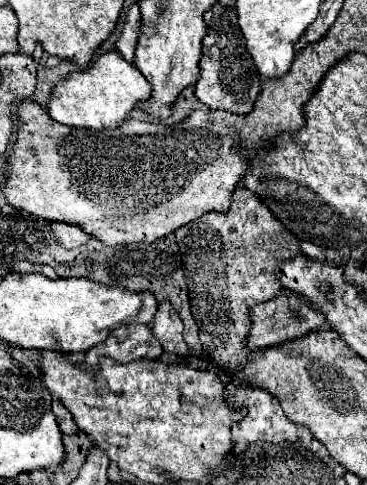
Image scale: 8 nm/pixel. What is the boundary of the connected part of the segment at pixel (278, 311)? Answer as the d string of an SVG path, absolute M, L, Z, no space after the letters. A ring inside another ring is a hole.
M302 294L276 296L274 300L268 300L264 304L256 304L256 306L252 306L252 312L248 312L248 316L252 320L250 334L248 334L248 340L246 340L248 350L260 350L260 348L278 346L278 344L282 344L286 340L304 336L306 332L312 332L312 328L318 328L318 326L322 326L326 322L326 318L320 312L316 312L312 306L308 306L306 298ZM292 308L296 308L302 314L302 318L294 318L290 314Z

